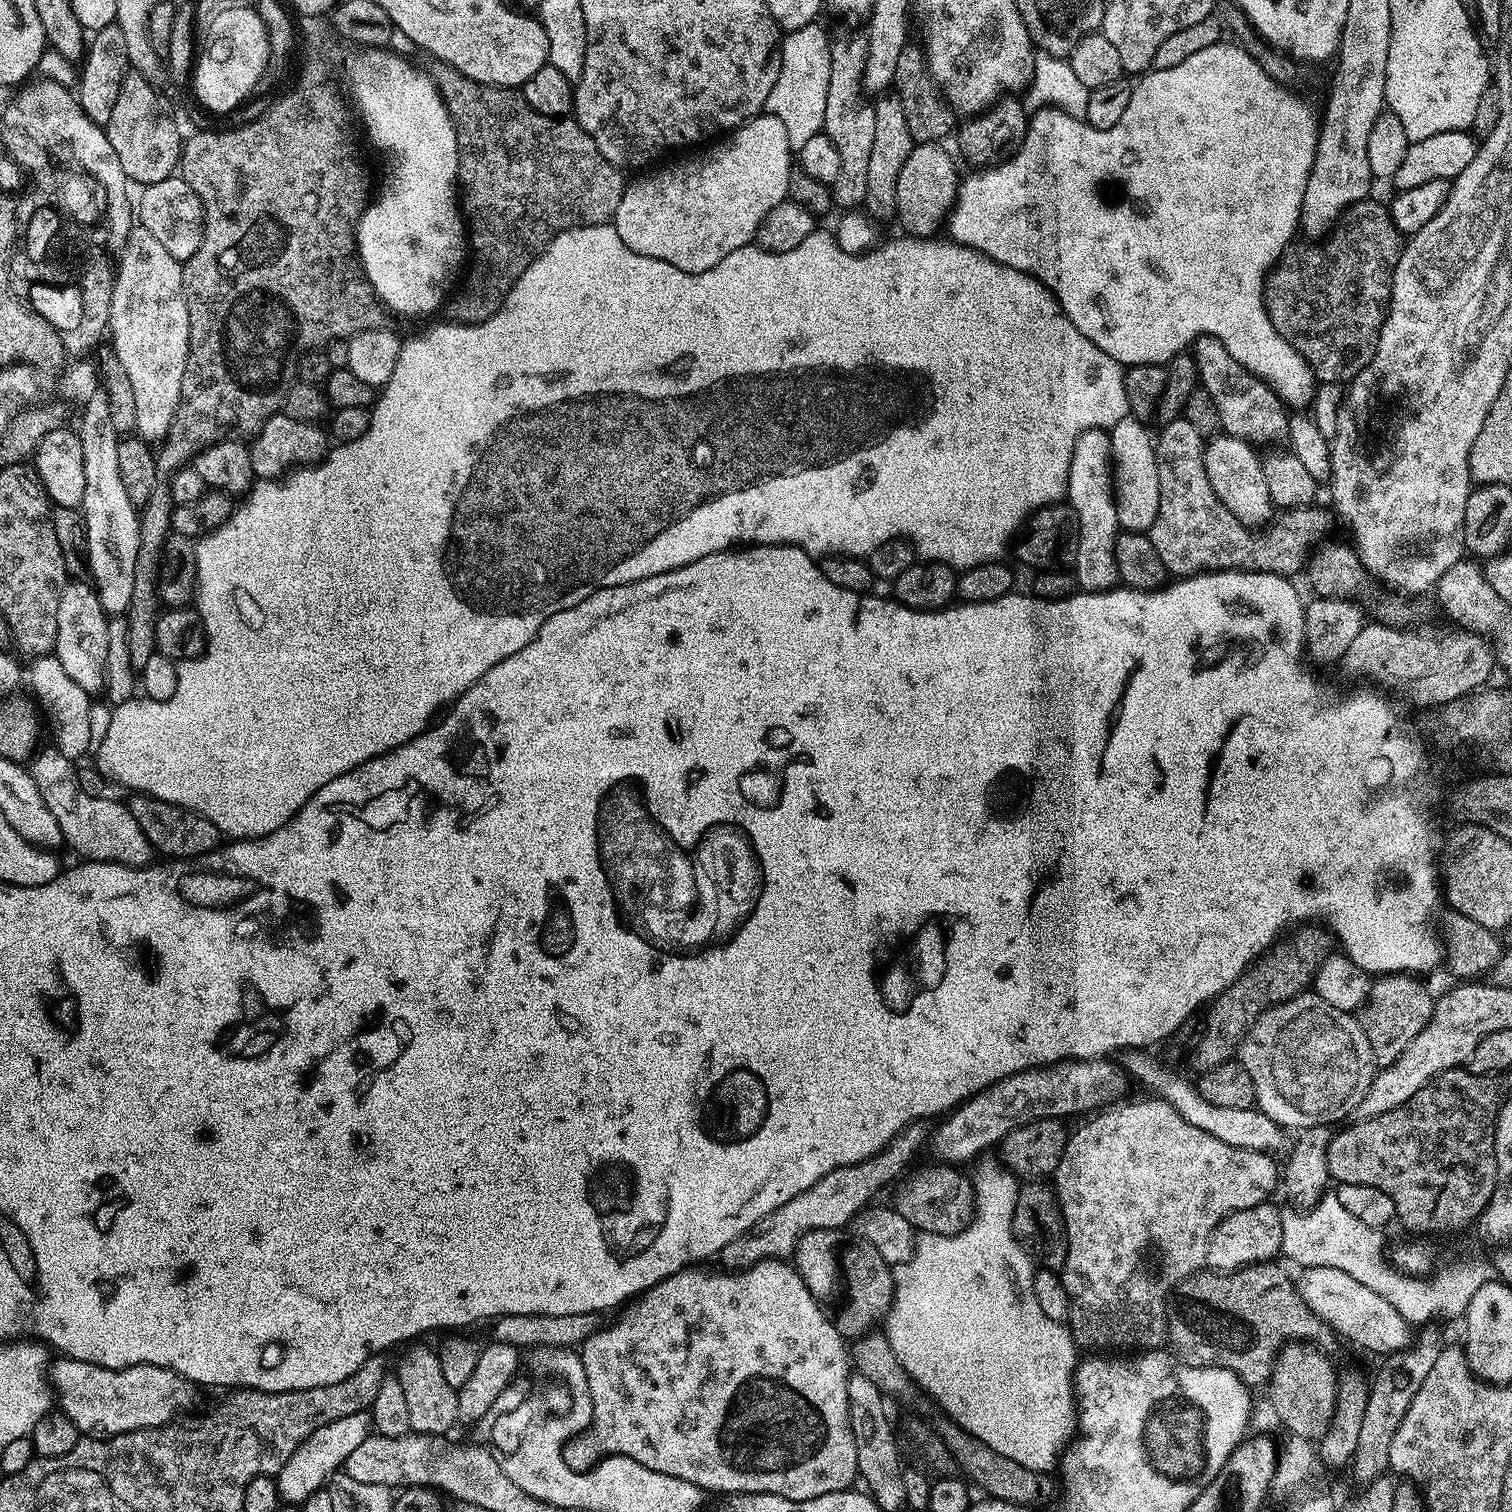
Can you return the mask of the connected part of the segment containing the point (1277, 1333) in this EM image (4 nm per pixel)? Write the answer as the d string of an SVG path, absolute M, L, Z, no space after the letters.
M1280 1262L1251 1264L1238 1272L1221 1274L1201 1270L1186 1277L1176 1287L1166 1305L1167 1339L1170 1344L1172 1340L1171 1347L1178 1353L1179 1359L1190 1366L1228 1370L1249 1386L1264 1386L1269 1383L1276 1357L1285 1345L1293 1342L1311 1342L1316 1346L1324 1346L1328 1339L1333 1339L1332 1329L1320 1321L1318 1314L1314 1314L1314 1310L1310 1310L1306 1302L1302 1302L1300 1291L1296 1288L1296 1280L1288 1277L1288 1272L1283 1266L1285 1267Z

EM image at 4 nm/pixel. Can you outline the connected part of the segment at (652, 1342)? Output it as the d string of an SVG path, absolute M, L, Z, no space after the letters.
M787 1259L763 1260L743 1270L707 1272L704 1268L707 1267L689 1266L658 1282L647 1292L635 1297L619 1313L621 1316L613 1324L605 1323L579 1345L580 1361L586 1370L586 1382L590 1382L592 1425L565 1444L563 1453L566 1466L575 1472L587 1472L593 1464L606 1456L625 1456L634 1458L634 1462L642 1462L642 1466L650 1470L658 1470L658 1474L670 1474L674 1478L694 1482L694 1486L709 1493L761 1492L791 1500L809 1500L822 1494L851 1489L852 1479L855 1481L858 1473L854 1434L848 1424L850 1348L838 1329L832 1325L832 1317L824 1311L814 1294L810 1294L806 1282Z

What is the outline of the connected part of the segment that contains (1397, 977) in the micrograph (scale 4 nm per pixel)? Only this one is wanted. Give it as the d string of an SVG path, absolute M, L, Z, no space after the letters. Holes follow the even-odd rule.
M1384 974L1373 983L1372 995L1359 1013L1358 1019L1364 1027L1366 1038L1372 1047L1372 1053L1380 1068L1388 1068L1422 1034L1430 1022L1434 996L1428 993L1424 984L1419 984L1412 974ZM1380 980L1380 981L1379 981Z

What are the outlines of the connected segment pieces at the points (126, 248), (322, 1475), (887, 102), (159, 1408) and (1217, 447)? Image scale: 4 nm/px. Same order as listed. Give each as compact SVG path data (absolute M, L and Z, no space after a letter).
M141 226L133 227L132 232L126 238L123 248L119 249L118 256L120 256L120 265L115 265L114 268L110 310L106 314L106 328L112 331L110 346L115 350L118 362L122 362L123 368L126 369L123 379L126 381L127 390L129 388L132 391L132 416L136 419L135 435L139 436L141 440L160 442L163 441L164 435L170 430L170 422L174 418L176 407L180 401L182 374L186 374L186 358L188 357L188 343L190 342L190 314L186 314L186 298L182 290L182 264L181 261L174 259L173 255L150 234L149 230Z
M371 1411L349 1414L346 1418L338 1418L338 1422L330 1422L326 1426L318 1426L294 1454L290 1454L290 1462L282 1466L280 1475L275 1477L276 1489L280 1491L281 1501L288 1500L296 1506L303 1505L310 1494L314 1494L318 1489L325 1487L332 1477L343 1469L346 1458L350 1458L350 1453L354 1451L361 1442L366 1442L368 1436L373 1435Z
M884 94L875 101L876 117L874 118L874 147L870 149L870 163L866 169L866 198L863 207L873 221L892 220L896 214L896 195L898 194L898 174L902 162L910 154L914 141L906 127L906 116L902 102L895 94Z
M67 1358L51 1361L50 1387L59 1411L74 1422L80 1433L96 1438L171 1424L195 1409L192 1407L198 1392L197 1385L191 1380L162 1366L139 1364L129 1368L107 1368Z
M1216 434L1204 445L1204 461L1206 462L1206 478L1210 478L1210 486L1214 486L1214 494L1218 494L1218 502L1238 518L1247 528L1256 530L1267 525L1274 516L1274 505L1270 498L1270 490L1266 487L1266 476L1261 457L1256 457L1257 449L1244 440L1227 434Z

